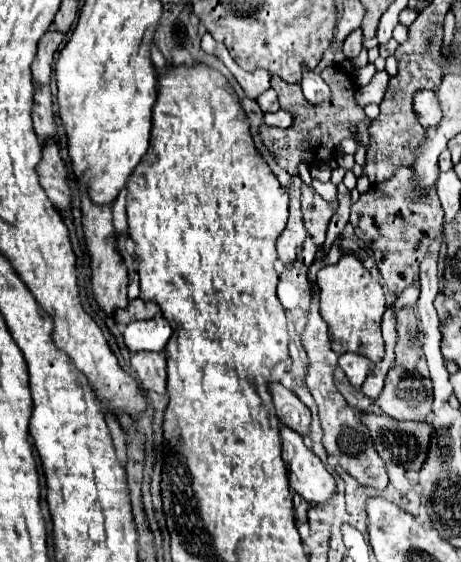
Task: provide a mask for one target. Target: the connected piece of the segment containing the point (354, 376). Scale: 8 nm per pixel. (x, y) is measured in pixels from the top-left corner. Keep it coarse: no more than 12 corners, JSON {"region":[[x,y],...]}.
{"region":[[342,354],[338,366],[346,372],[356,390],[370,372],[370,360],[352,354]]}

